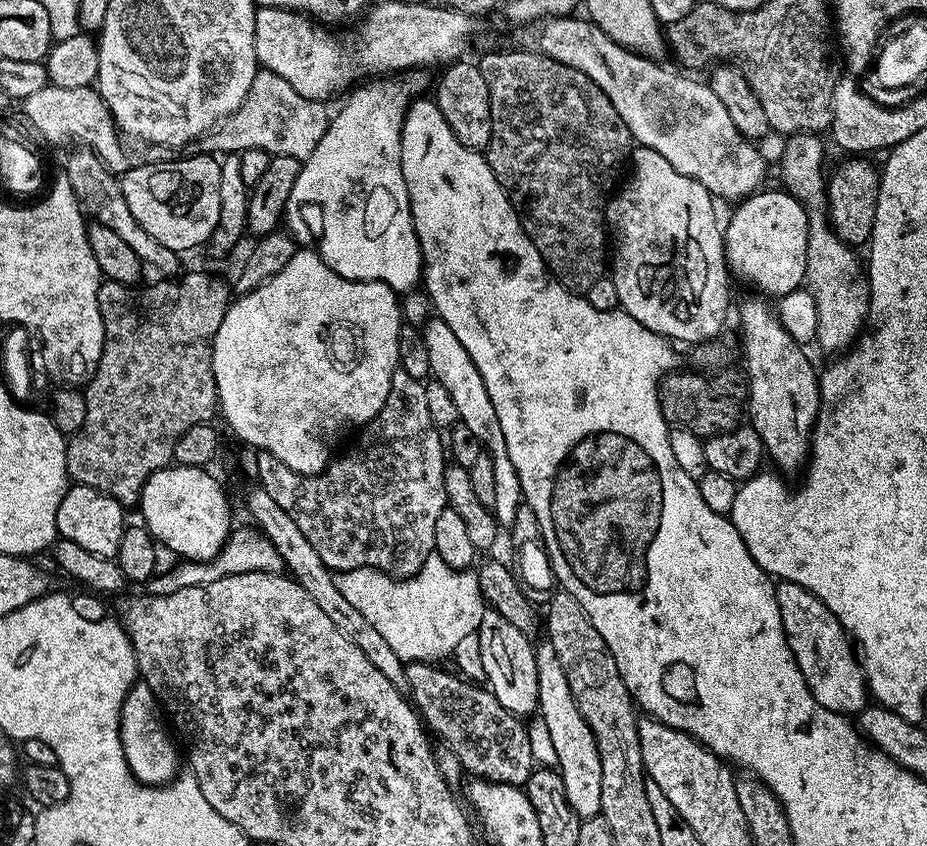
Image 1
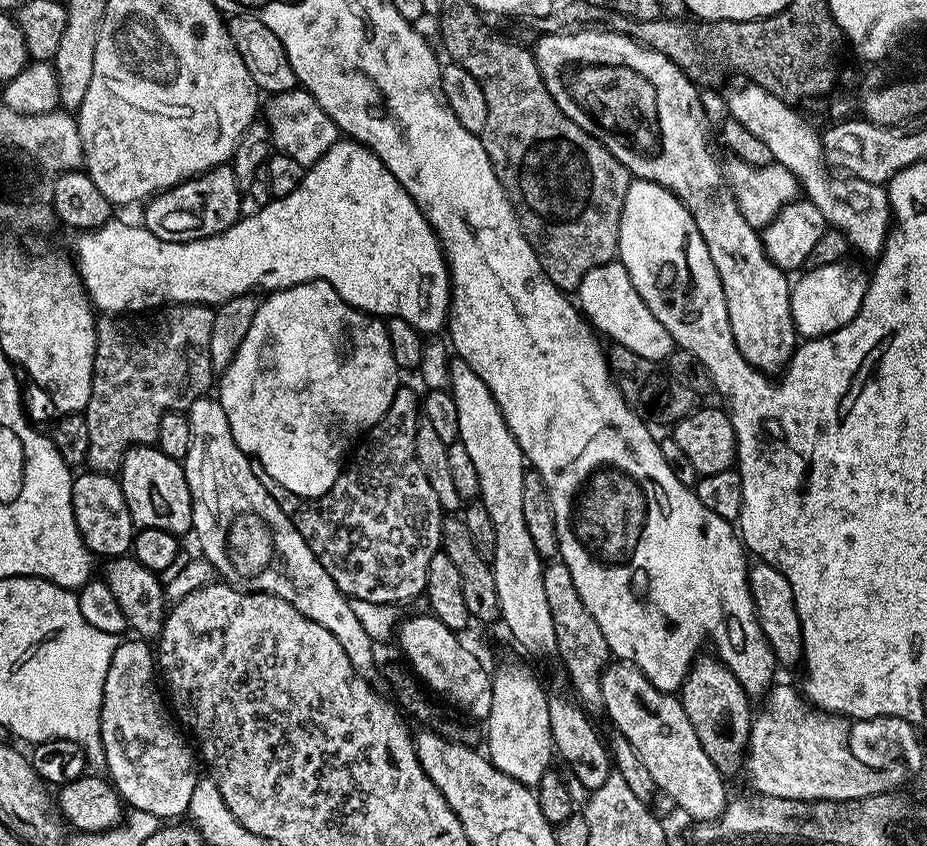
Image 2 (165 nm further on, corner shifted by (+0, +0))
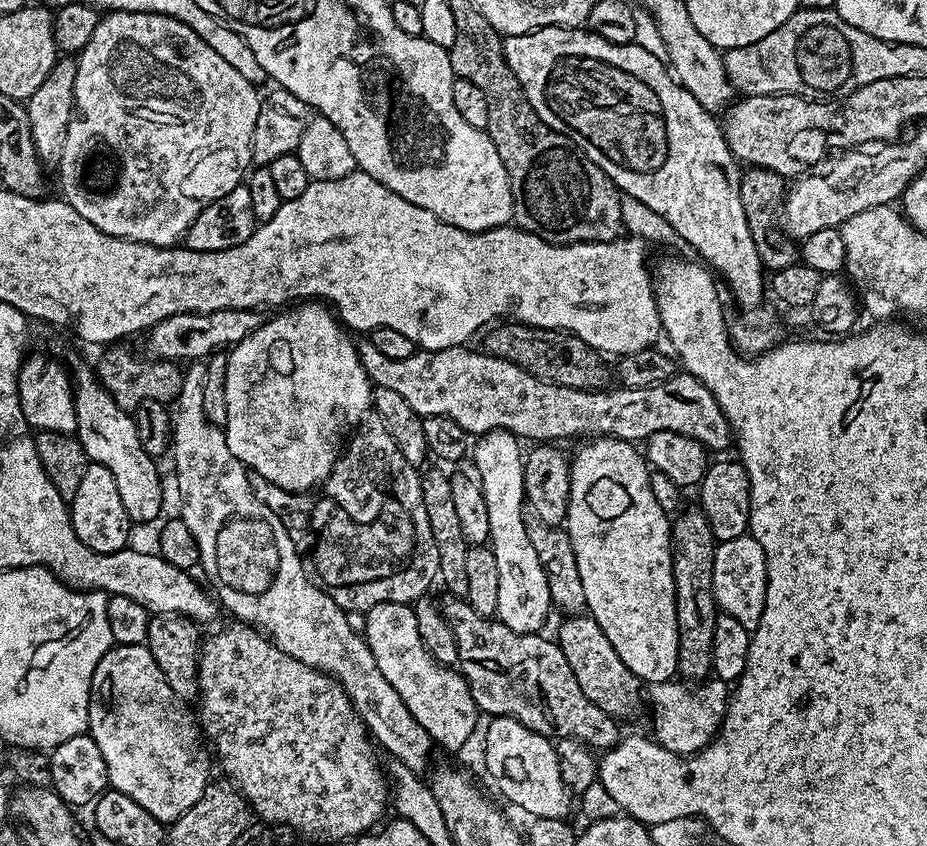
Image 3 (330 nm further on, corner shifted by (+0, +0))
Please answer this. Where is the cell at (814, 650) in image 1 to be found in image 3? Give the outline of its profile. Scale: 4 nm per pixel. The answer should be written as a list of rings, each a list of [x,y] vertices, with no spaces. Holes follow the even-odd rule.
[[[751,534],[717,543],[712,575],[712,589],[717,609],[725,616],[738,618],[738,622],[742,622],[749,634],[755,632],[760,624],[766,606],[767,586],[766,554]]]

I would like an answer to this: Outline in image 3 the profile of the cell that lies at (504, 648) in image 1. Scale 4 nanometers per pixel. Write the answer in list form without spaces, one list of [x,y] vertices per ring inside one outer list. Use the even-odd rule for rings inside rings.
[[[493,716],[484,732],[484,764],[496,788],[516,808],[529,812],[529,817],[564,820],[570,793],[558,770],[556,745],[547,736],[538,734],[509,716]]]

